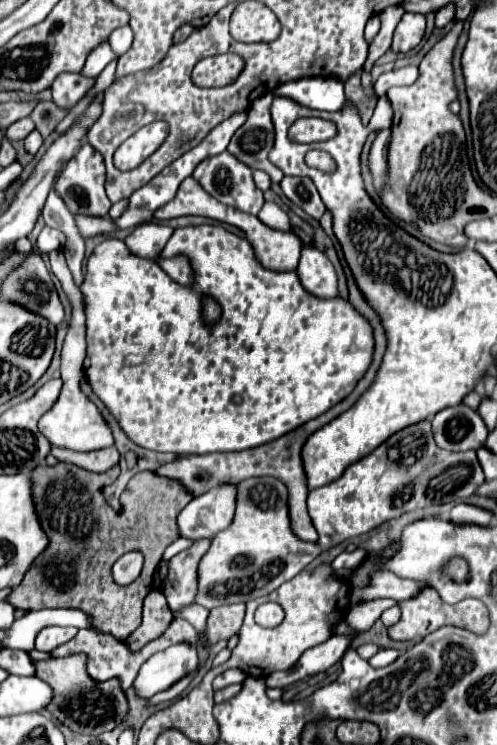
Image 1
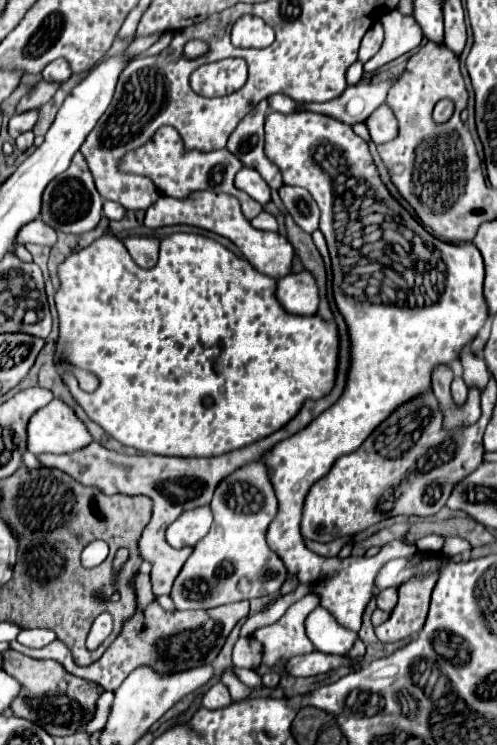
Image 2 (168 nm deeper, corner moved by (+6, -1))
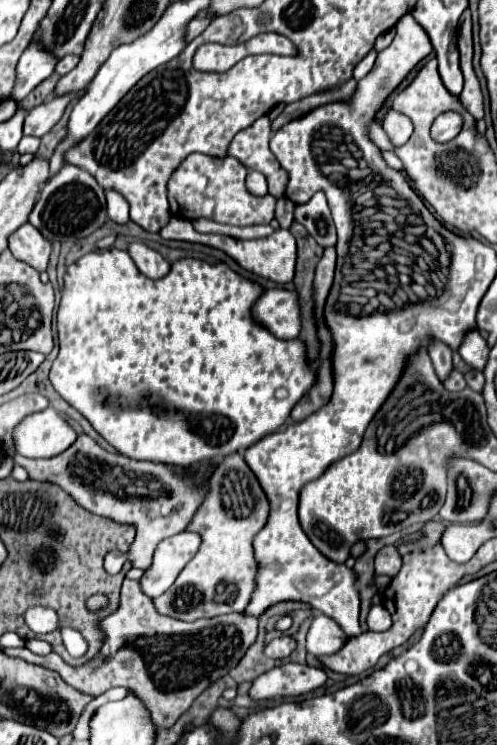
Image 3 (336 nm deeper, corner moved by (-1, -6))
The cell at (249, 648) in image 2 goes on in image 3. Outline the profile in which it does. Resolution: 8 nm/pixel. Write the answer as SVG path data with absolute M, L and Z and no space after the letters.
M283 635L283 637L275 637L273 641L265 643L263 653L265 653L267 657L271 657L271 659L285 659L293 649L295 649L293 637Z

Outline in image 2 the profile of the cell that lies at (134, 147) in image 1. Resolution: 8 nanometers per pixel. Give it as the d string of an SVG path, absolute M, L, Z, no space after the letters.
M160 128L160 132L156 132L156 136L150 140L150 144L140 146L140 150L136 150L136 152L128 152L128 156L124 156L120 166L124 168L124 172L148 176L156 184L158 192L164 196L182 200L182 198L188 198L192 192L214 190L214 192L226 192L226 194L236 196L242 204L242 214L248 220L252 220L254 216L258 216L262 212L262 206L256 200L252 200L246 192L242 192L234 186L234 176L242 168L242 162L236 160L236 156L232 156L226 148L212 150L212 152L186 150L182 138L174 136L174 128Z

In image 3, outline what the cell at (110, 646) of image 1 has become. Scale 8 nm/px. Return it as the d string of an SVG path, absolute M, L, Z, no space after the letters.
M131 579L123 581L119 609L109 615L101 627L107 641L101 647L99 657L91 659L83 667L67 665L57 653L41 657L25 647L7 649L5 653L25 659L27 663L53 669L63 677L65 683L95 697L111 687L127 687L147 703L153 713L153 723L161 729L169 729L177 723L181 713L191 707L193 699L201 691L237 665L257 635L257 619L247 617L245 613L229 613L191 623L163 617L155 609L153 599L147 597L143 589L139 589L139 583Z

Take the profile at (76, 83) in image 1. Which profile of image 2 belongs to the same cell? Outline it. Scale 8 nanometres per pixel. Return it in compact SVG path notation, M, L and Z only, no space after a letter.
M64 58L60 60L54 60L52 64L48 64L44 70L42 70L42 76L44 80L52 80L52 82L64 82L70 78L70 68L68 68L68 62Z

